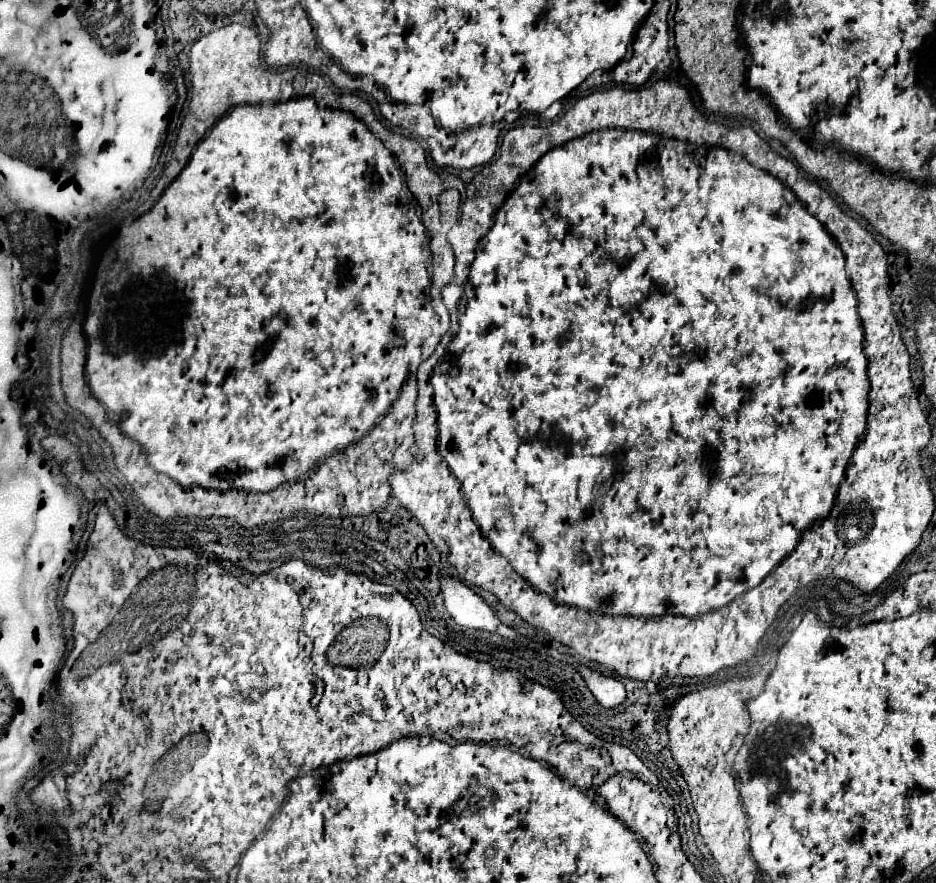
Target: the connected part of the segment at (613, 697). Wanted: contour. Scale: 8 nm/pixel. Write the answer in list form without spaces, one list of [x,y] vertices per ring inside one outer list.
[[[587,670],[587,674],[583,676],[587,688],[591,690],[591,694],[597,698],[597,702],[605,708],[615,708],[625,700],[625,688],[619,680],[615,678],[607,678],[601,676],[595,670]]]

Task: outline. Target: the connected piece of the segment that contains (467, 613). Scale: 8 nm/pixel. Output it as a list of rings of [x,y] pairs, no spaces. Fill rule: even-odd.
[[[443,580],[441,590],[443,590],[443,598],[445,598],[445,608],[459,626],[487,630],[493,634],[501,634],[503,638],[509,638],[509,640],[517,638],[517,632],[513,628],[501,624],[499,618],[495,616],[495,612],[483,602],[483,598],[477,596],[463,582]]]

